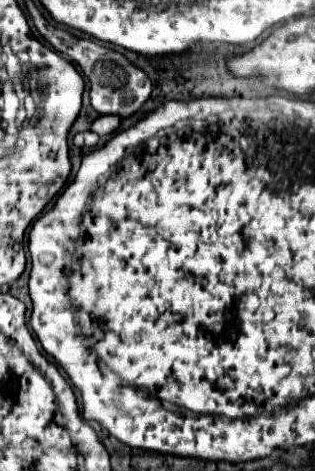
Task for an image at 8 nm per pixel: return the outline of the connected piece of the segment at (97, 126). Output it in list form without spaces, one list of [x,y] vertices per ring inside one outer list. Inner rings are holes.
[[[101,115],[91,123],[91,131],[99,135],[109,135],[119,127],[119,117],[117,115]]]

